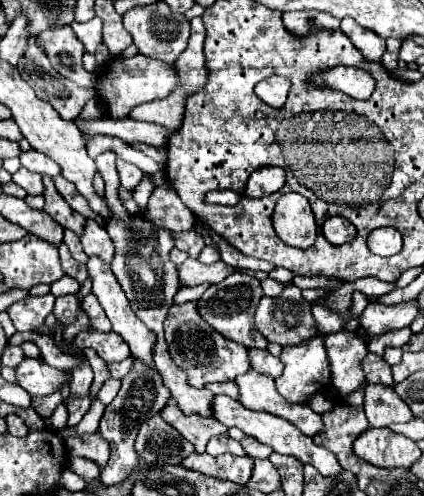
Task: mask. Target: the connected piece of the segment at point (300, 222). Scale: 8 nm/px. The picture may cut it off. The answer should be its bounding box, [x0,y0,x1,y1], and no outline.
[273,194,317,248]

